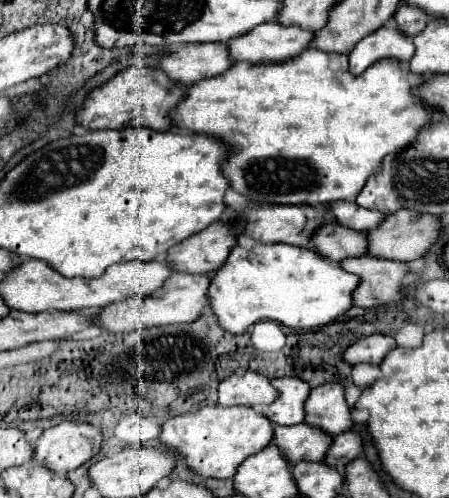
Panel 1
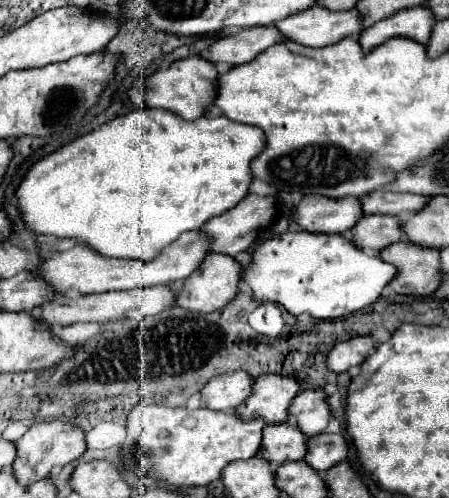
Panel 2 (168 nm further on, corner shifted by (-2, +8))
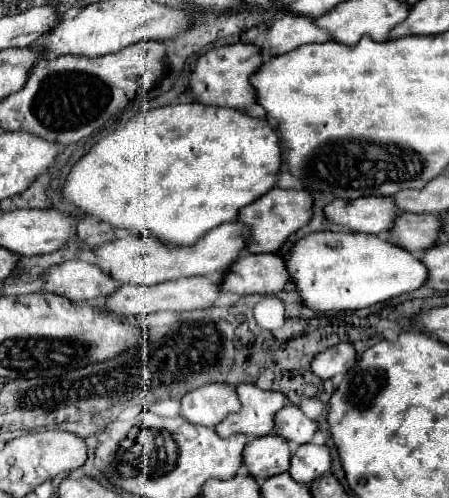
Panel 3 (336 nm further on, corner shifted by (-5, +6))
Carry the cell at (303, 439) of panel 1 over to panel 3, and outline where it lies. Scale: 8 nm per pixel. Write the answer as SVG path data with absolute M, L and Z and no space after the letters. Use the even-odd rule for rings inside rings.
M275 434L253 438L245 444L243 466L249 476L257 482L287 472L287 462L291 458L291 446L275 438Z

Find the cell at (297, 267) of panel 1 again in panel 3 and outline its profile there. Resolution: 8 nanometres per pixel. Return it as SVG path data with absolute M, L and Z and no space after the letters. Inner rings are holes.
M315 232L293 246L285 264L303 302L321 312L367 308L399 294L413 292L429 278L419 256L375 234Z

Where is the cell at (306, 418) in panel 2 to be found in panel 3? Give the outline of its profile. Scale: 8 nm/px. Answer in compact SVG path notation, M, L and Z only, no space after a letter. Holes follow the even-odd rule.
M297 406L281 408L275 414L273 434L281 436L291 444L307 444L317 430L317 422L309 420Z

